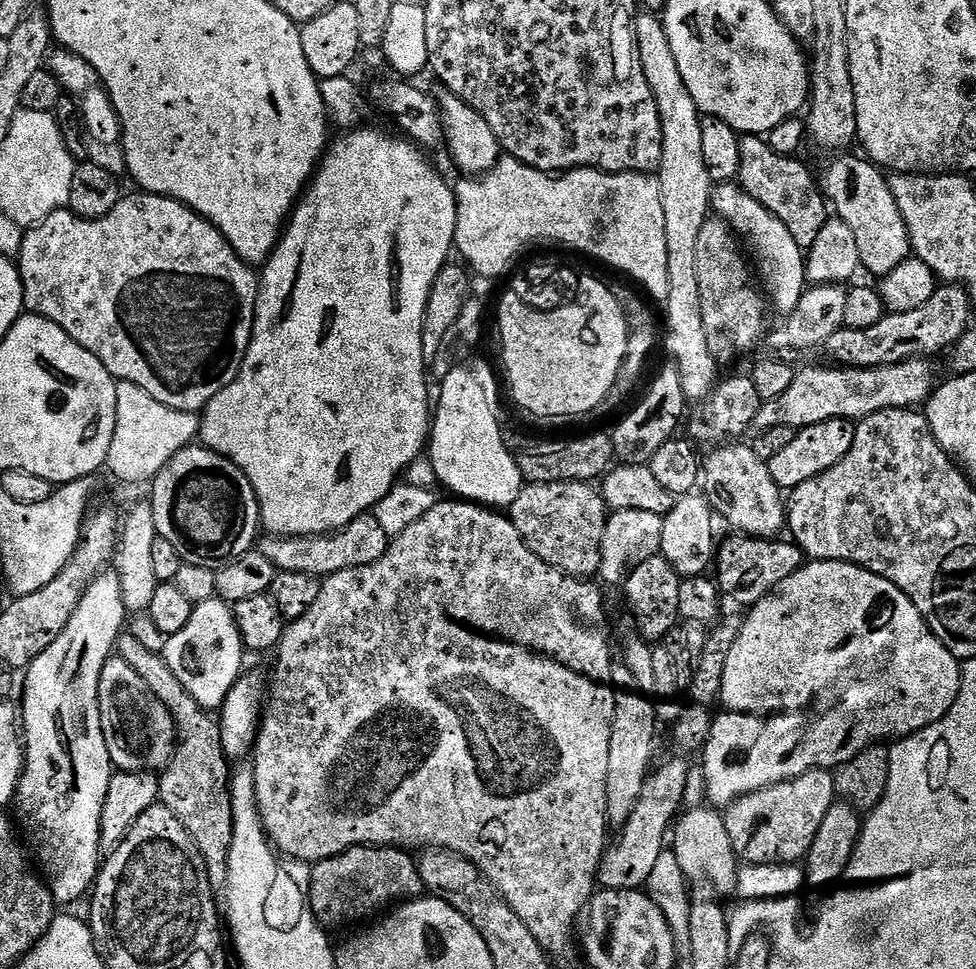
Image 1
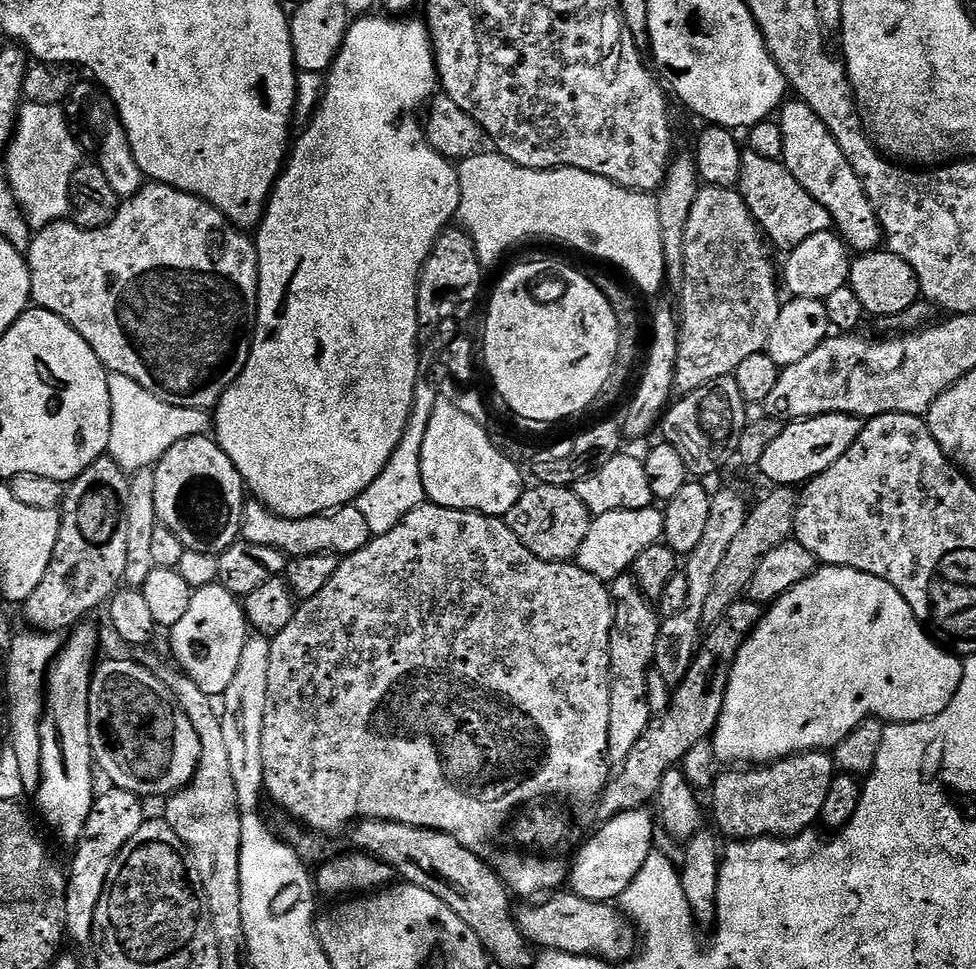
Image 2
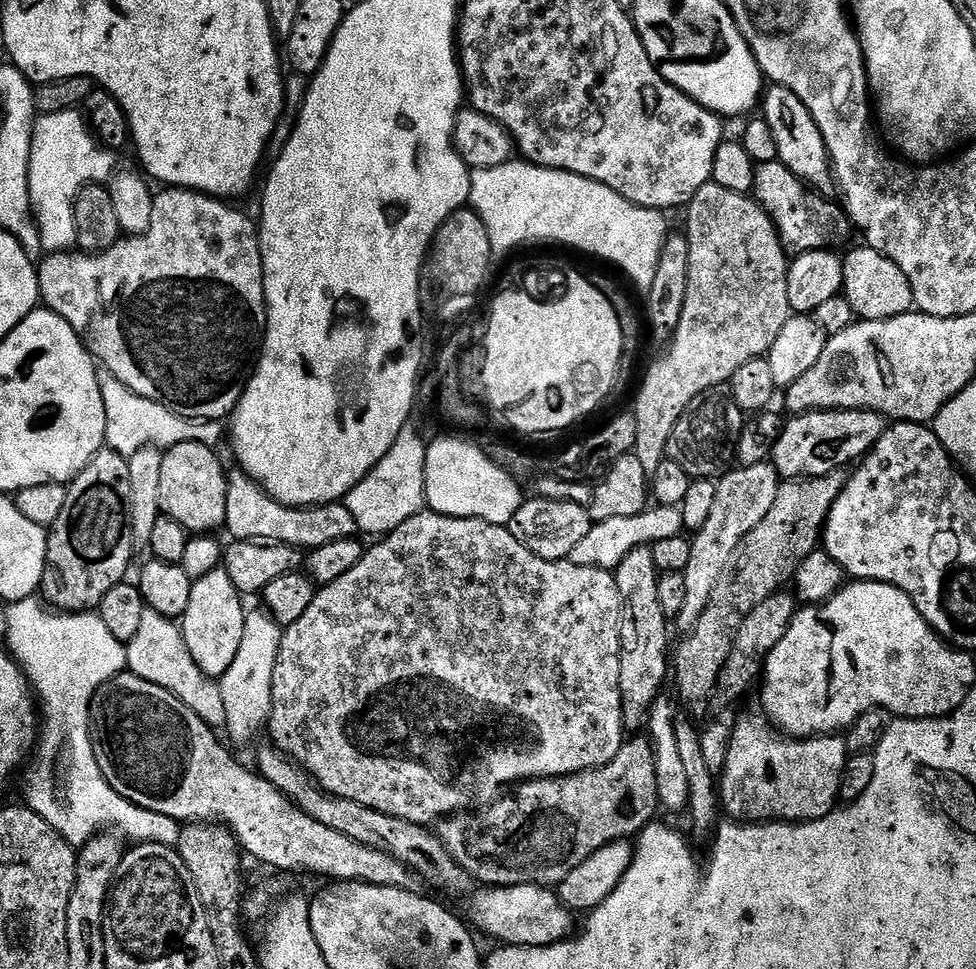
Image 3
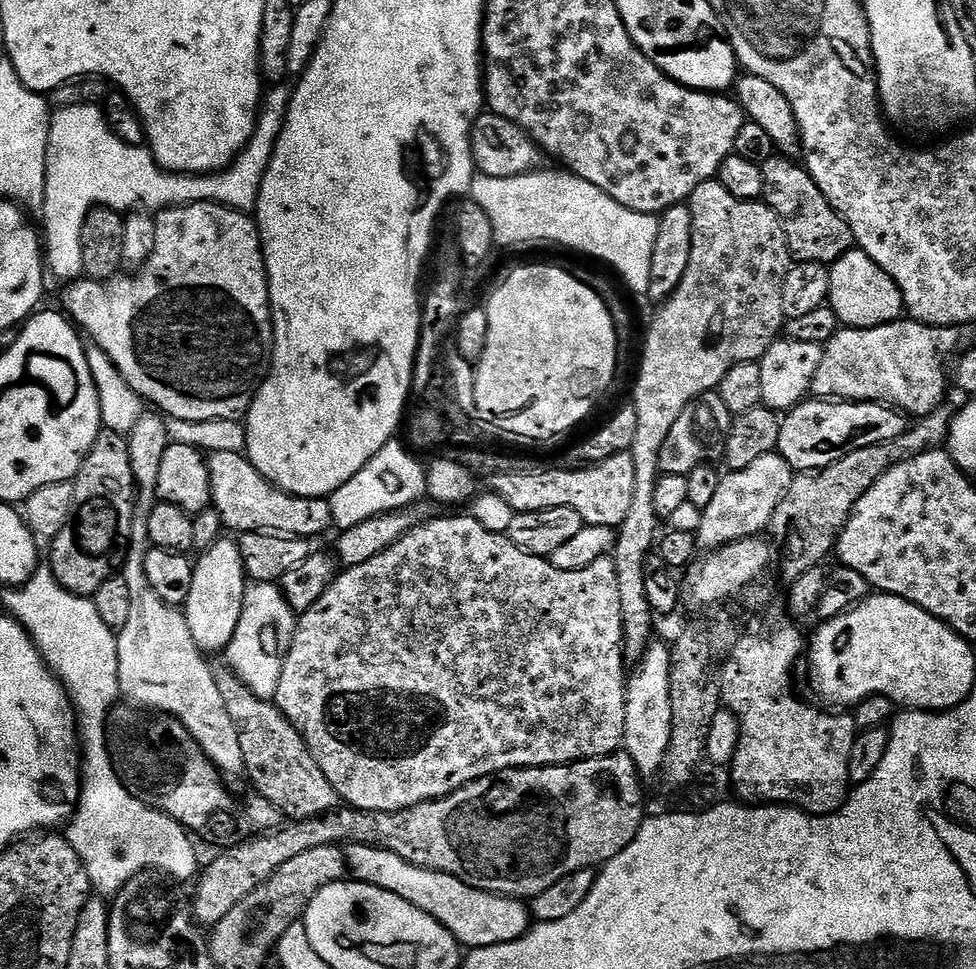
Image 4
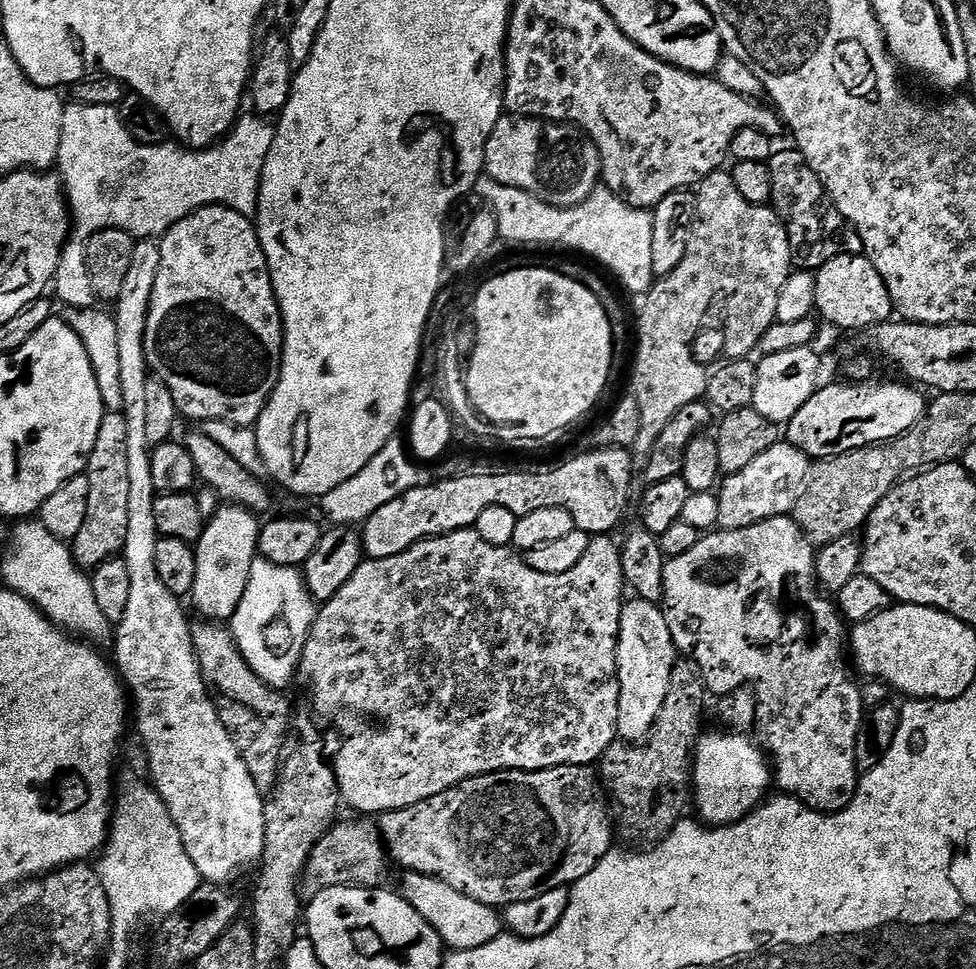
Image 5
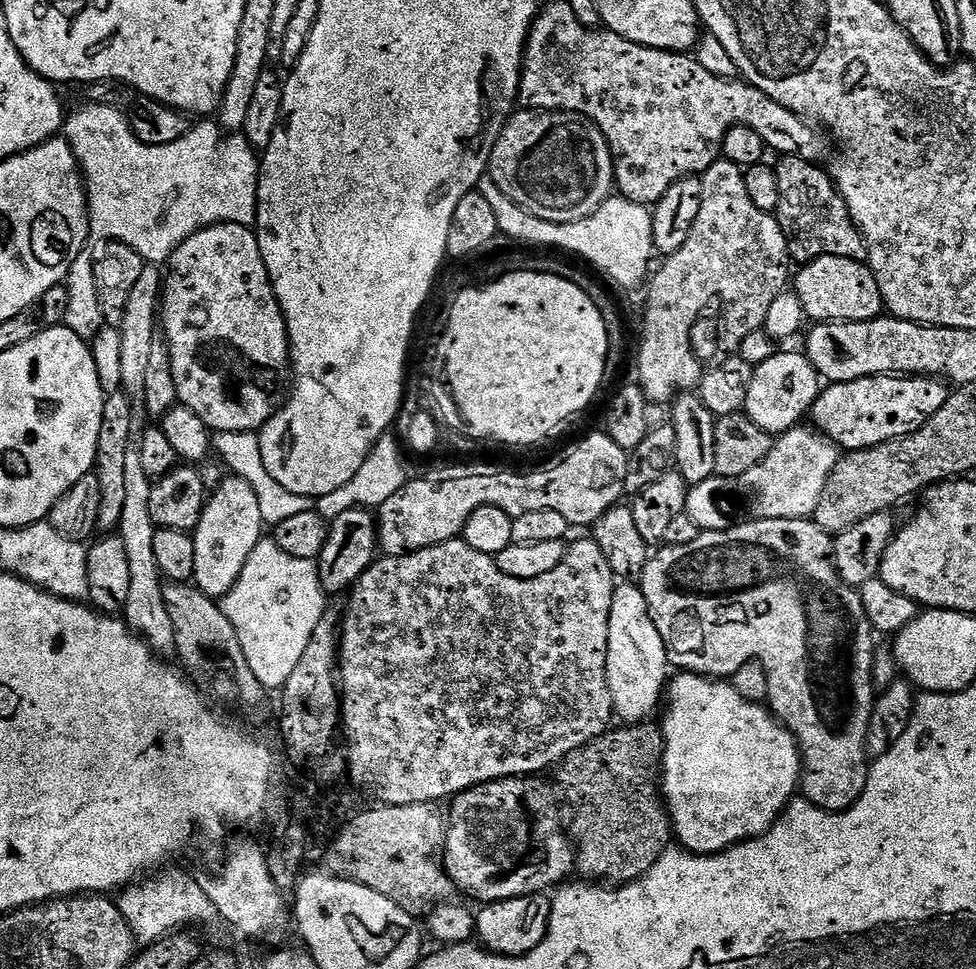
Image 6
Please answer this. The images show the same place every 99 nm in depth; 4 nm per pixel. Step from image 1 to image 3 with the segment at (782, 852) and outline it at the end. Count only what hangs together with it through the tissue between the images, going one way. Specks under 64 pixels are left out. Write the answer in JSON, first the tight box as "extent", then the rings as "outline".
{"extent":[718,716,850,824],"outline":[[[744,716],[731,725],[724,771],[718,776],[723,811],[727,815],[729,812],[733,821],[750,824],[769,820],[803,822],[826,818],[835,812],[842,774],[850,755],[847,739],[840,734],[789,738],[774,734],[757,716]]]}

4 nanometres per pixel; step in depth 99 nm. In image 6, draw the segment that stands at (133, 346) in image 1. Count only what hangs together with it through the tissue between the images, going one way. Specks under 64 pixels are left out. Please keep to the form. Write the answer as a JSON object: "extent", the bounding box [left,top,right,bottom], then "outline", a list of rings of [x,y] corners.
{"extent":[162,224,290,433],"outline":[[[212,224],[208,228],[200,228],[194,234],[190,234],[186,242],[182,242],[173,250],[171,258],[166,262],[166,275],[162,280],[162,339],[168,345],[177,401],[183,407],[194,410],[194,414],[198,414],[198,418],[202,418],[202,422],[208,425],[213,433],[256,432],[263,428],[275,412],[284,407],[284,401],[290,392],[288,324],[284,320],[284,312],[272,289],[270,274],[266,270],[266,262],[258,246],[258,238],[249,225]]]}

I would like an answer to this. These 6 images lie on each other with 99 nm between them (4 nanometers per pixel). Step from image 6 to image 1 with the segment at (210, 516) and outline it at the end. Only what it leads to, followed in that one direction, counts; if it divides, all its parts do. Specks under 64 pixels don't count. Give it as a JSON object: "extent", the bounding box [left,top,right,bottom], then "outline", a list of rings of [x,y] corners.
{"extent":[162,598,246,714],"outline":[[[219,598],[197,603],[186,627],[168,637],[162,655],[168,668],[174,670],[176,682],[209,714],[224,707],[230,690],[246,668],[246,649],[232,617],[232,609]]]}

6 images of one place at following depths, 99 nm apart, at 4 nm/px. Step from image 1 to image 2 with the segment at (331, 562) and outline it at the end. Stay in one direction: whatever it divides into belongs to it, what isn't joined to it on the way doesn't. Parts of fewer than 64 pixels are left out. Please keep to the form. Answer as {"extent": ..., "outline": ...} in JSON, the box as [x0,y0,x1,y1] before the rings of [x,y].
{"extent":[240,502,373,558],"outline":[[[259,502],[245,503],[240,535],[245,544],[276,548],[289,558],[312,554],[331,554],[343,558],[362,550],[362,546],[369,544],[373,537],[362,510],[358,510],[355,506],[337,508],[335,512],[322,516],[286,520],[281,516],[275,516]]]}

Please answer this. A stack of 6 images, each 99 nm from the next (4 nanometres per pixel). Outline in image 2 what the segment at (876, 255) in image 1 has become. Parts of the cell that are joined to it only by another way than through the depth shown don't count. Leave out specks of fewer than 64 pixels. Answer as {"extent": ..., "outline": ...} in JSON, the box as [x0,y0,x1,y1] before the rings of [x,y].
{"extent":[778,98,884,254],"outline":[[[799,98],[789,99],[779,109],[778,123],[785,146],[782,163],[810,195],[826,206],[840,239],[856,254],[877,251],[884,240],[884,230],[858,174],[854,174],[854,166],[842,154],[842,146],[834,142],[834,134],[830,134],[812,107]]]}

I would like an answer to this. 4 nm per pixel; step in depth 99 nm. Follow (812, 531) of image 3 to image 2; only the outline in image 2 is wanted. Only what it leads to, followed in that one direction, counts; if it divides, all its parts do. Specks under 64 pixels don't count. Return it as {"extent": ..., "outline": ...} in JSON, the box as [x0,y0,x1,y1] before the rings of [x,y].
{"extent":[704,486,798,622],"outline":[[[776,486],[771,491],[772,493],[765,500],[754,504],[742,530],[734,537],[730,550],[726,550],[726,558],[722,558],[722,566],[718,566],[718,574],[710,590],[710,598],[706,598],[704,603],[705,621],[715,622],[722,619],[728,608],[747,593],[755,571],[758,570],[764,556],[785,544],[787,540],[793,539],[798,507],[797,493],[792,493],[795,491],[788,486]]]}

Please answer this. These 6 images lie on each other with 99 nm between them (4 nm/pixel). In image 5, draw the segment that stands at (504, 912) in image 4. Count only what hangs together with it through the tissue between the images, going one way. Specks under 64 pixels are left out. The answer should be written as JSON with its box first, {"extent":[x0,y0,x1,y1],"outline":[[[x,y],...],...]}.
{"extent":[398,870,502,952],"outline":[[[411,870],[405,871],[403,875],[404,881],[398,888],[404,900],[410,906],[414,906],[414,910],[418,910],[418,914],[422,914],[422,918],[430,922],[430,926],[434,926],[441,941],[449,949],[458,952],[474,950],[501,936],[502,916],[497,909],[482,902],[474,902],[474,898],[466,898],[466,894],[458,894],[454,886],[446,886],[446,882],[442,882],[436,876],[423,876]]]}

